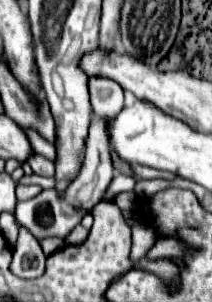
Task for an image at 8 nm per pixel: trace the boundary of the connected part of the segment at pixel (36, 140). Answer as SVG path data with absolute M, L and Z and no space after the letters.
M24 129L24 131L28 135L32 148L36 153L48 154L48 159L53 159L53 161L56 159L56 148L53 144L46 141L33 129Z

